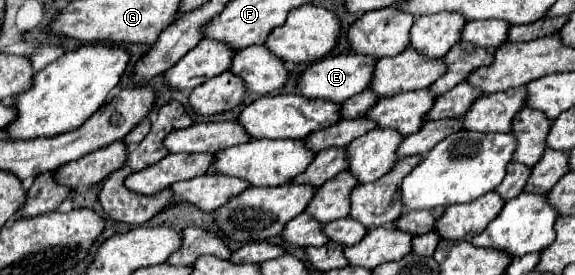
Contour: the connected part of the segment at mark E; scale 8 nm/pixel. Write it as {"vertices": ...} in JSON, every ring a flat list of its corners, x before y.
{"vertices":[[338,54,338,56,326,56,318,62,314,62,300,78,298,82,298,92,308,96,308,98,326,98,334,102,344,102,346,98,360,94,370,88,370,78,374,76,378,58,376,56,366,56,366,54]]}

